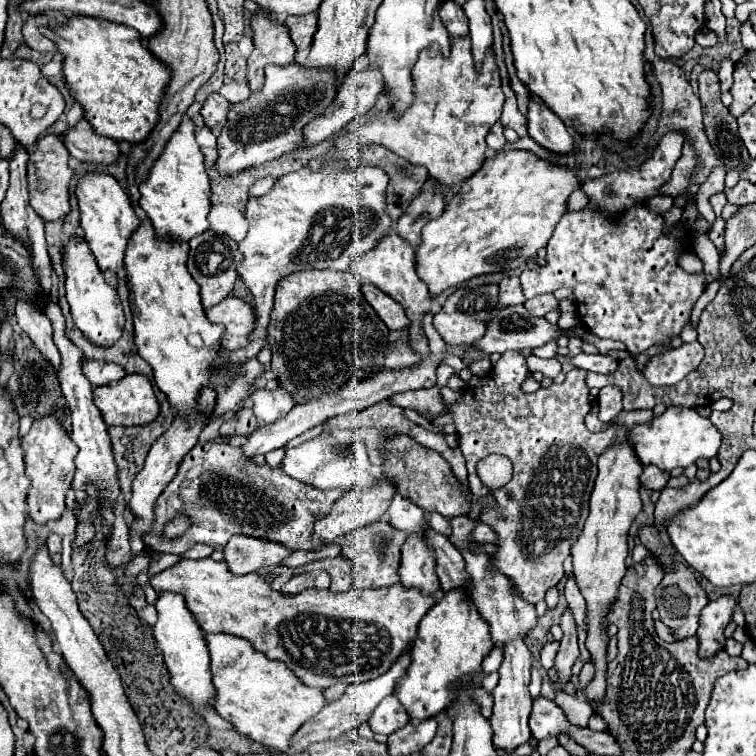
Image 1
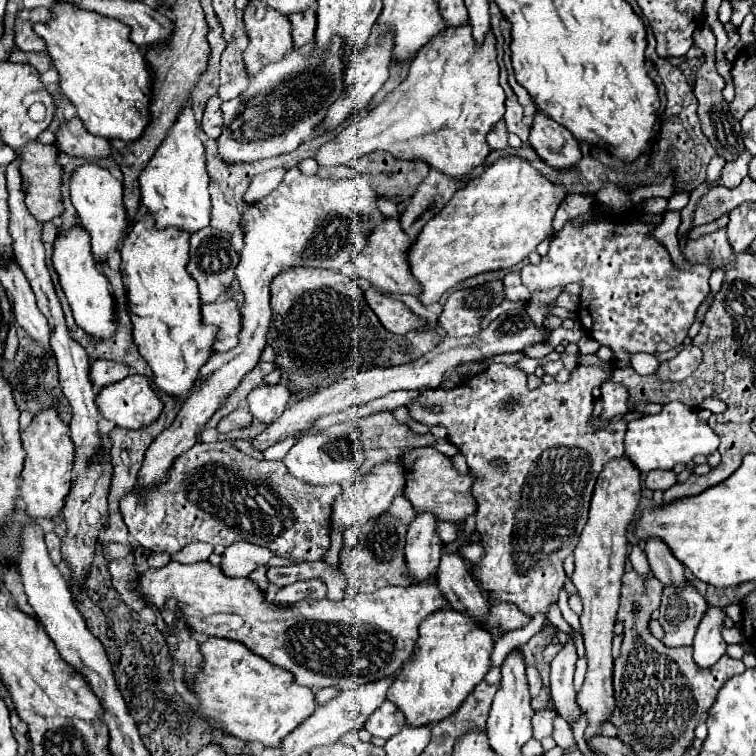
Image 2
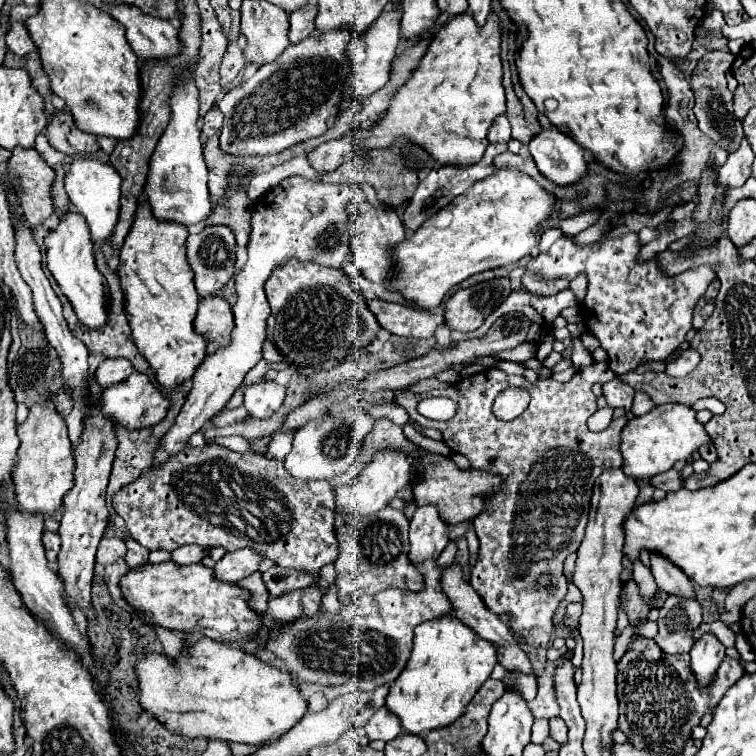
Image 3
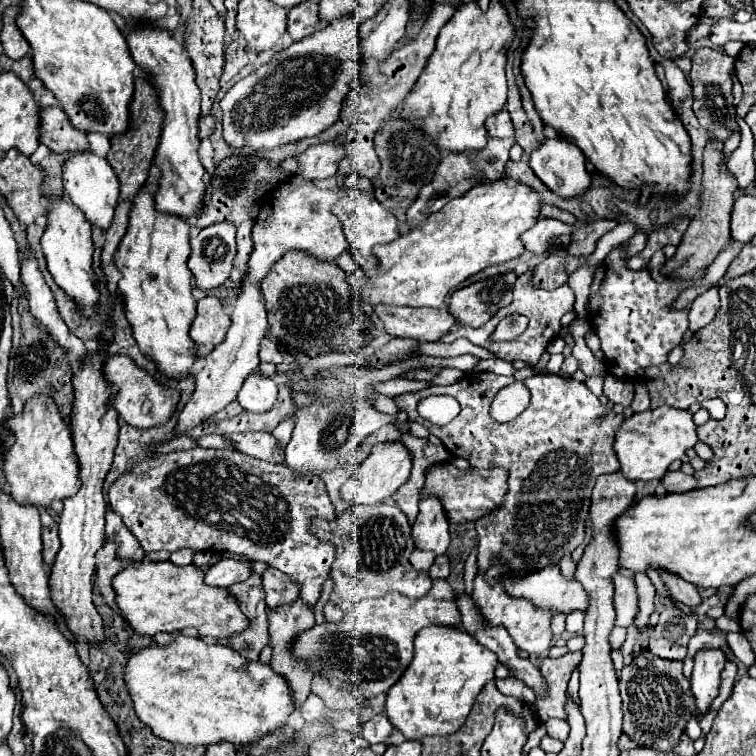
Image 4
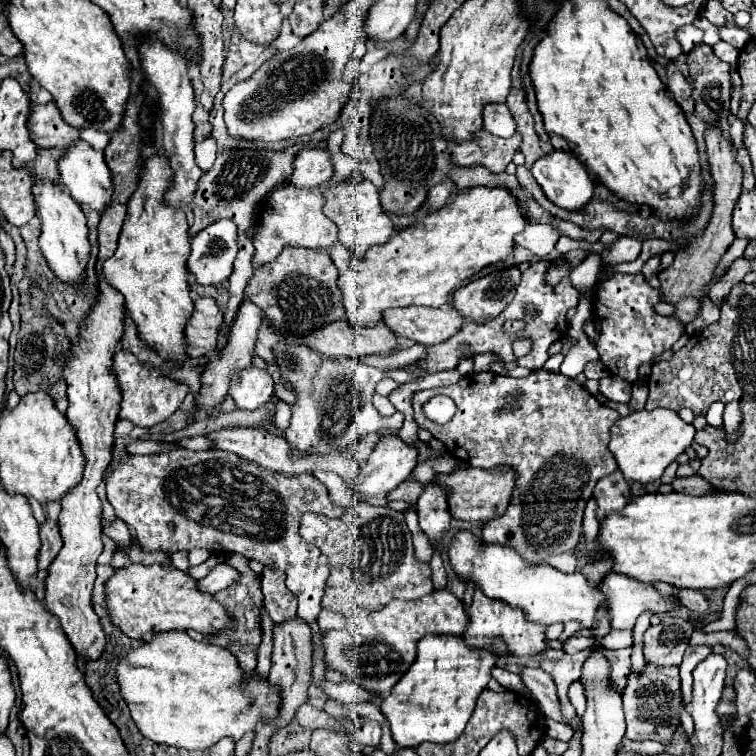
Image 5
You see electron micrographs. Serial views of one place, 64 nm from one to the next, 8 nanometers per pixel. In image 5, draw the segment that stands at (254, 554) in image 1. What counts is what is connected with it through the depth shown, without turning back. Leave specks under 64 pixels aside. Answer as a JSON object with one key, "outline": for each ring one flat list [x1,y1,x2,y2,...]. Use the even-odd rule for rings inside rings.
{"outline":[[220,562,220,564,216,564,216,566,210,570,210,574,208,574,206,578,202,578,202,580,198,582,198,586,200,586,200,590,204,590,204,592,216,594,216,592,228,588,230,584,234,584,236,580,240,580,240,572,236,572,234,568,230,568,228,562]]}

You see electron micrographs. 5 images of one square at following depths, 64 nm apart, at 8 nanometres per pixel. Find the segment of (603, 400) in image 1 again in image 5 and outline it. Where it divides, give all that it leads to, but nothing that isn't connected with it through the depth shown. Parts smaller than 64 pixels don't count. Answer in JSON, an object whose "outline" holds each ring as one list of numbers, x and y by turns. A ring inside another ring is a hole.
{"outline":[[604,376,600,380,600,392,612,402,628,404,632,394,632,384,628,384,626,380,620,380,618,376]]}

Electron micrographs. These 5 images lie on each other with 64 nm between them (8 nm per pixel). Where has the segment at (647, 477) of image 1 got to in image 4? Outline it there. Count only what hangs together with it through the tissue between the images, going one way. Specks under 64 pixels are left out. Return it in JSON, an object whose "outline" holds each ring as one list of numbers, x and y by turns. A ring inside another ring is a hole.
{"outline":[[676,470,676,472,666,472,660,478,660,484,668,490,668,492,688,492,696,488,696,480,694,476,686,476,684,472]]}

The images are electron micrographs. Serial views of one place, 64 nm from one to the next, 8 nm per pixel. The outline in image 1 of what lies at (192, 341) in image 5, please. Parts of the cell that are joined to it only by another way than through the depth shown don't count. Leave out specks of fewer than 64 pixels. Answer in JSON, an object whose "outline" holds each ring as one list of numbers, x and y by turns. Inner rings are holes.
{"outline":[[228,296,222,304,216,304,206,310,210,322,218,322,226,326,226,334,222,346,226,350,240,350,250,344,252,328,256,328,256,312,252,304,242,298]]}

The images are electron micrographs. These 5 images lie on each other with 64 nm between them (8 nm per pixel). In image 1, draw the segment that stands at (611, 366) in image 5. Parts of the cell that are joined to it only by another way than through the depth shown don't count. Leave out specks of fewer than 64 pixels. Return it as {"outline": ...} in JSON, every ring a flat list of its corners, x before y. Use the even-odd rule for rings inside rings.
{"outline":[[670,130,670,132,666,132,666,134,660,138,660,142,652,148,652,154,638,166,638,170,630,170,630,172,624,172,624,174,622,174,622,172,612,172,612,174,606,174,606,176,600,176,600,178,588,178,588,180,584,180,582,192,590,198,588,206,586,206,584,210,566,212,566,214,562,216,562,220,558,222,558,226,556,226,556,230,554,230,554,234,552,234,552,238,550,238,550,242,548,242,548,246,546,246,546,260,548,260,548,264,546,264,546,266,540,266,538,270,528,270,528,268,526,268,526,270,520,274,524,298,530,300,530,298,534,298,534,296,554,292,556,288,562,288,562,286,564,286,564,288,570,288,570,290,576,294,576,308,578,308,578,314,580,314,582,324,584,324,590,332,594,332,598,338,608,338,608,340,618,340,618,342,622,342,622,344,632,352,632,356,642,354,642,352,644,352,646,348,650,348,652,344,666,344,672,336,678,336,680,330,682,330,682,326,684,326,686,320,690,318,690,312,692,312,694,302,700,298,700,294,702,294,704,288,706,288,706,274,704,274,704,272,688,274,688,272,684,272,684,270,680,268,680,264,678,264,678,258,688,250,688,244,690,244,690,234,688,234,688,230,684,228,684,224,682,224,682,222,676,222,676,224,670,228,670,232,666,234,666,232,664,232,666,220,664,220,660,214,656,214,654,210,650,210,648,204,644,204,644,202,648,202,650,198,658,196,658,194,660,194,660,188,670,180,672,168,676,166,678,158,682,156,682,144,684,144,684,136,682,136,680,132,676,132,676,130]]}

